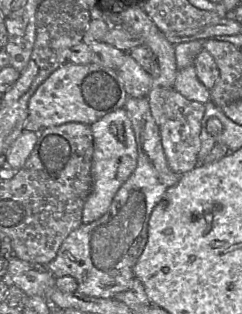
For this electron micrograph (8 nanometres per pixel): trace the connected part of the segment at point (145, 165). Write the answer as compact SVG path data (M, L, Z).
M127 97L125 110L130 119L137 145L137 165L116 192L106 213L89 224L81 224L62 242L56 257L47 264L56 278L71 276L78 283L79 294L113 298L131 288L133 267L142 254L147 240L149 217L166 190L182 175L173 172L166 160L159 125L155 122L147 97Z

